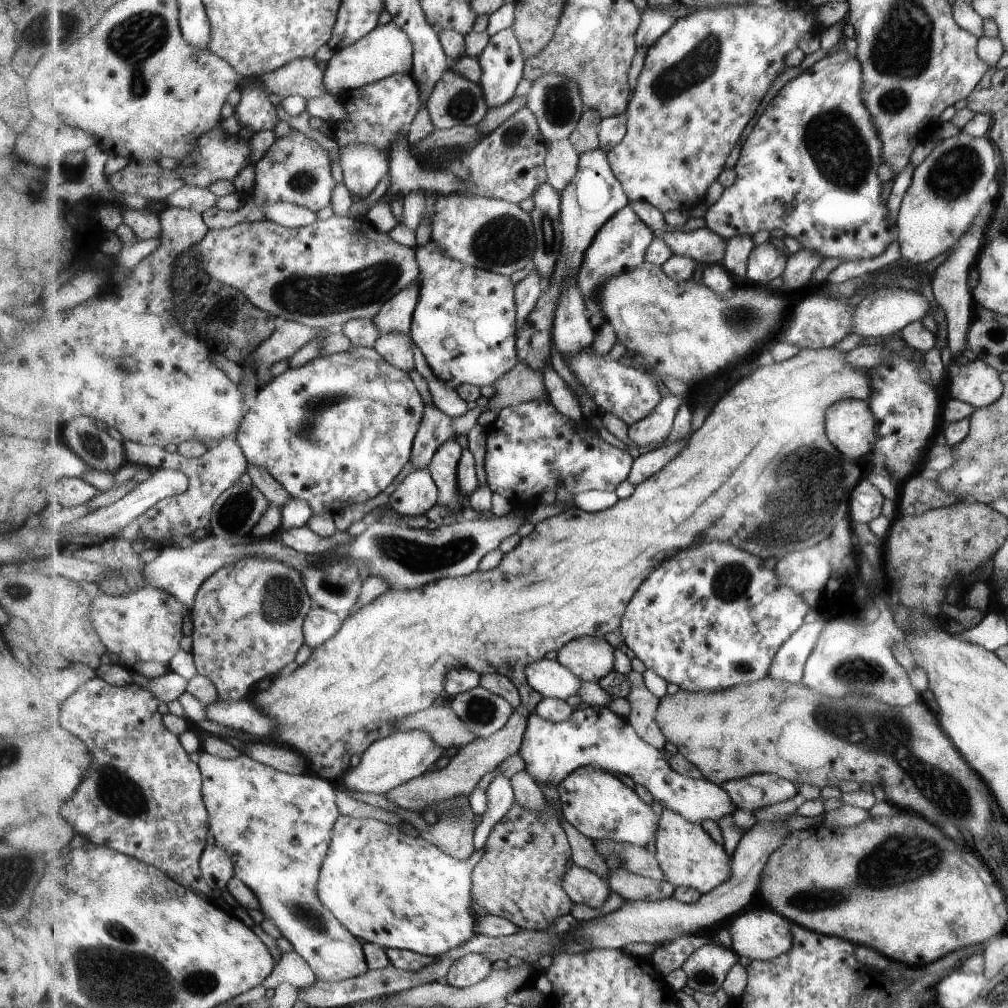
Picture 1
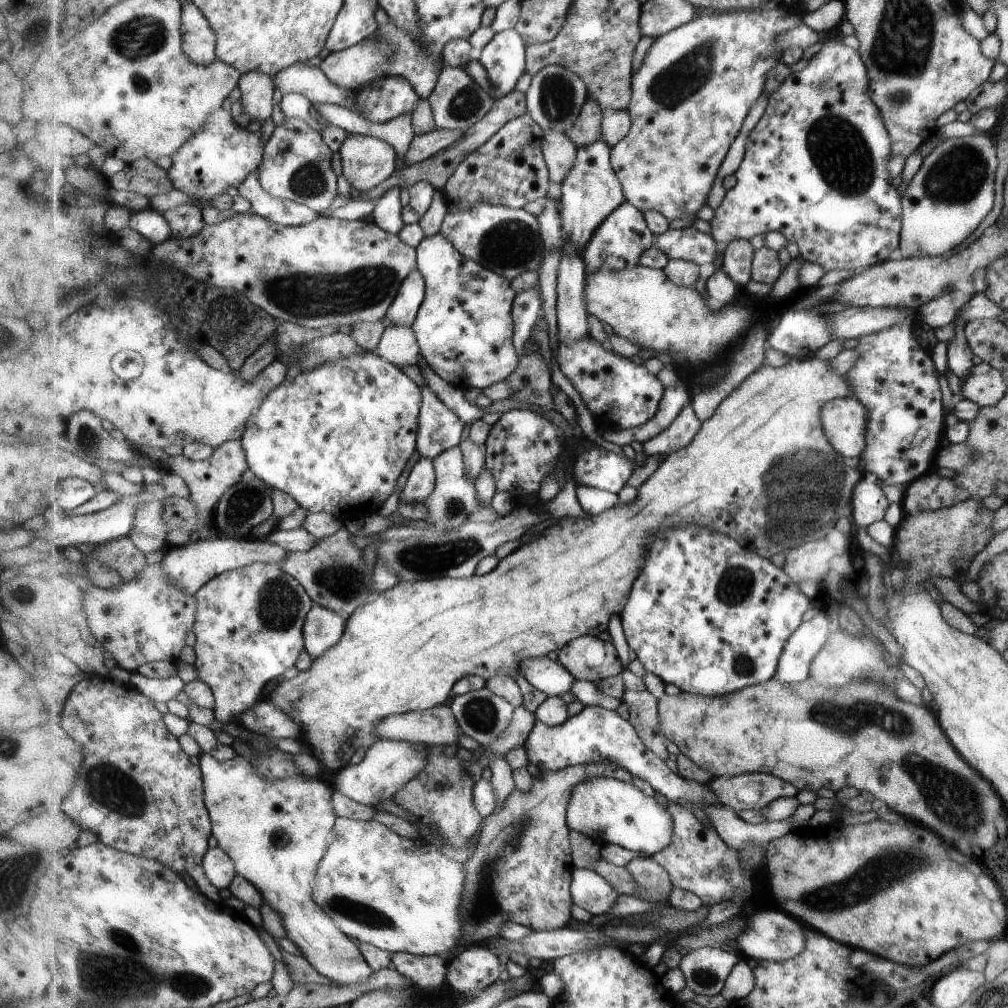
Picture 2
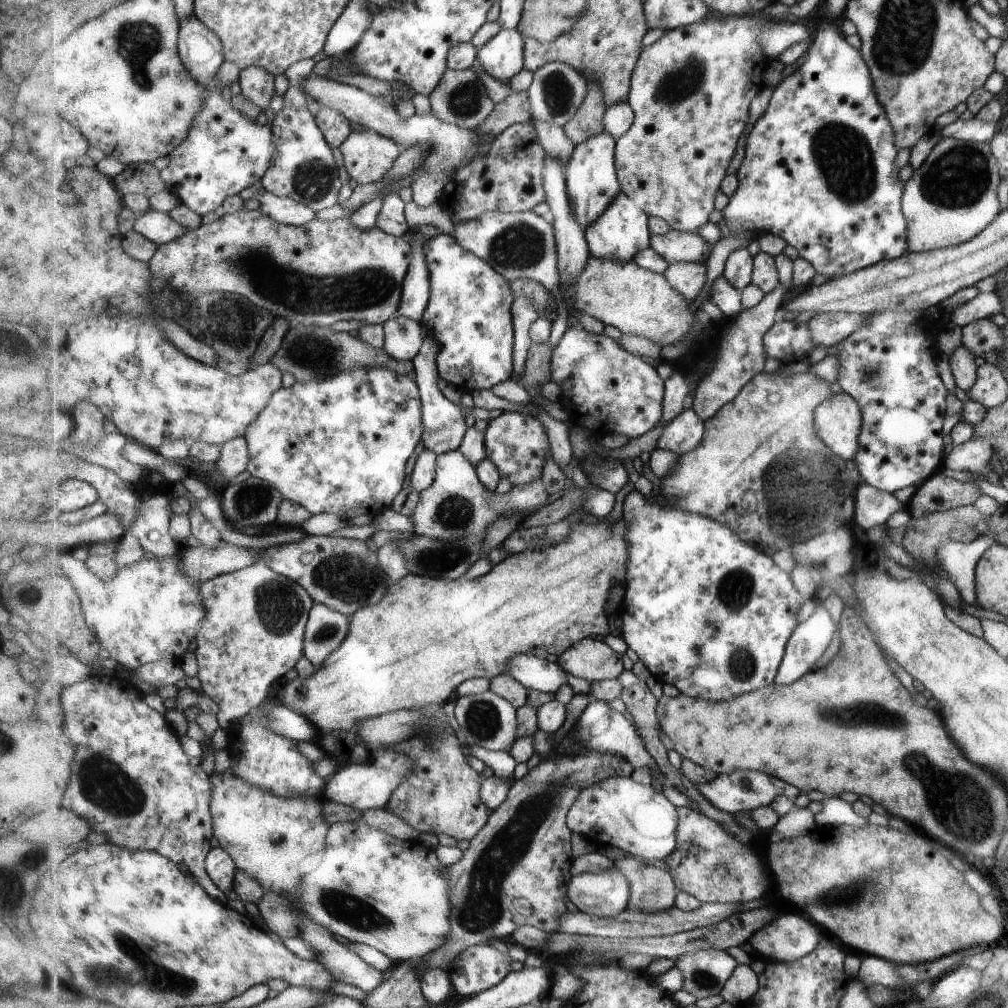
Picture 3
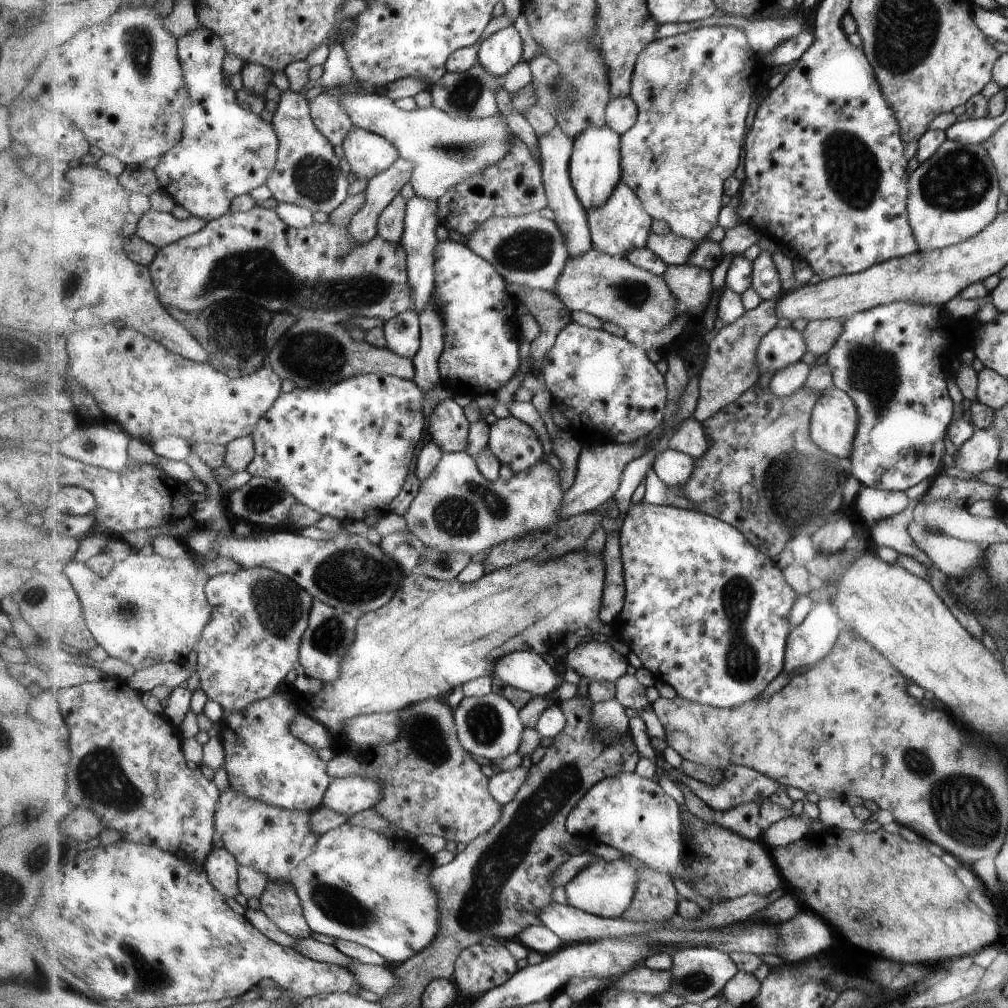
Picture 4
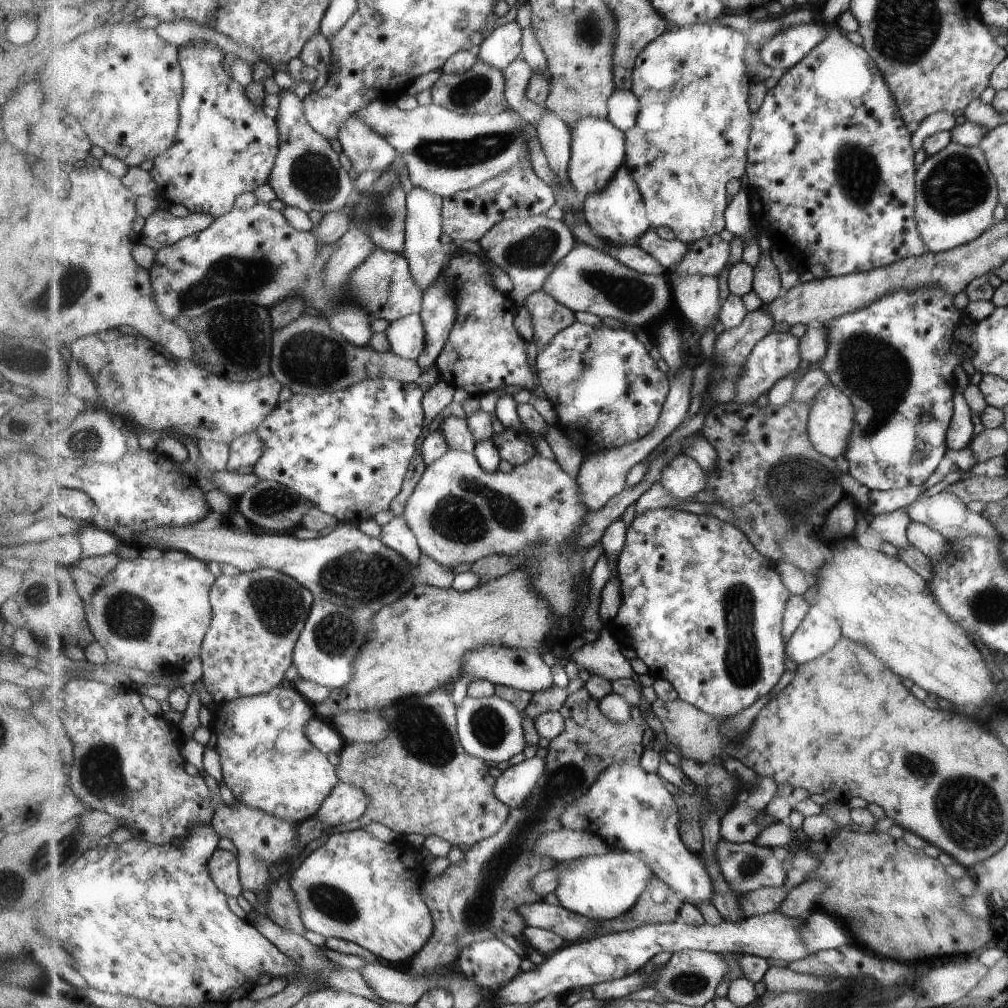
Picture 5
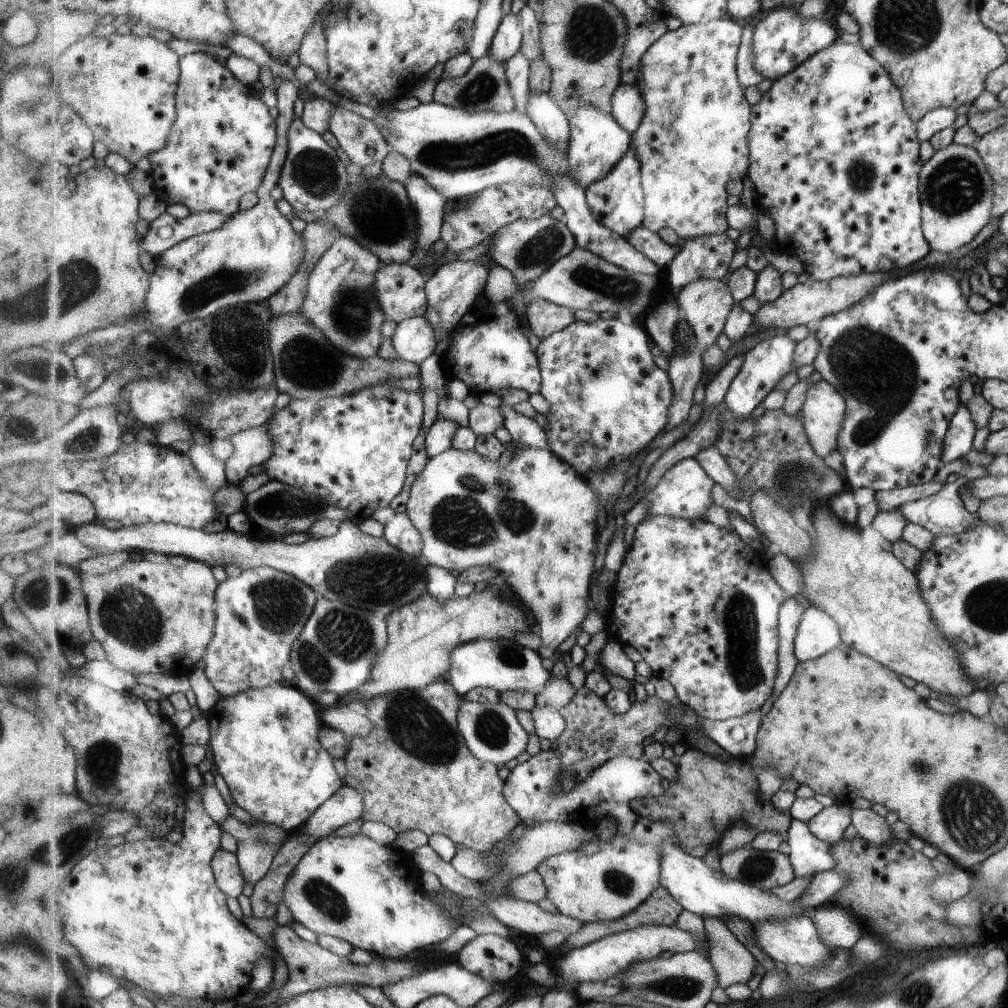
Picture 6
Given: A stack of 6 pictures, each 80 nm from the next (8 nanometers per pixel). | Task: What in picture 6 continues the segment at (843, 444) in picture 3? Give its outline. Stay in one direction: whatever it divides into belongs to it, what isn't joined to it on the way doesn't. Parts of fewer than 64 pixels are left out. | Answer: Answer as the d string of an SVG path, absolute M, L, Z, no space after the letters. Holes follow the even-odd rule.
M825 379L807 391L801 416L810 443L819 456L829 456L833 450L838 450L847 411L845 397Z

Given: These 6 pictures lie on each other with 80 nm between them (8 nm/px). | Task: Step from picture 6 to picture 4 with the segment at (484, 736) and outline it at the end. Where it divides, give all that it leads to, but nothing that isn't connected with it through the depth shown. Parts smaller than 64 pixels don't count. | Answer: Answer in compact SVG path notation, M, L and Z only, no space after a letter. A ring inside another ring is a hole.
M493 693L485 697L465 697L454 712L459 740L470 754L492 761L518 752L526 726L521 720L520 710L504 696Z

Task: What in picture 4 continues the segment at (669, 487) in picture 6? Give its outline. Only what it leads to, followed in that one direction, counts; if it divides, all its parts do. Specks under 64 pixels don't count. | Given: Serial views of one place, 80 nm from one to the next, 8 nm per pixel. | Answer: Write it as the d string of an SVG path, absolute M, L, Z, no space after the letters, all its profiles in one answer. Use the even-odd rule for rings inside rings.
M669 447L656 454L652 468L668 488L679 489L693 479L696 462L693 456Z

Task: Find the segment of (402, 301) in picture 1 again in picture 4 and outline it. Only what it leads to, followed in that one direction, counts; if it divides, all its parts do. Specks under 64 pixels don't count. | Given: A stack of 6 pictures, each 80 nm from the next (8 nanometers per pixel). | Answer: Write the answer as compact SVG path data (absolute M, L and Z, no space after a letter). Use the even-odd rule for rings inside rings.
M416 194L408 201L408 208L406 211L406 232L401 244L405 246L408 253L408 274L409 286L413 288L413 308L409 308L410 312L421 313L421 310L427 306L435 284L437 282L437 258L435 258L435 250L437 250L437 226L442 226L442 219L439 217L439 202L438 200L429 200Z

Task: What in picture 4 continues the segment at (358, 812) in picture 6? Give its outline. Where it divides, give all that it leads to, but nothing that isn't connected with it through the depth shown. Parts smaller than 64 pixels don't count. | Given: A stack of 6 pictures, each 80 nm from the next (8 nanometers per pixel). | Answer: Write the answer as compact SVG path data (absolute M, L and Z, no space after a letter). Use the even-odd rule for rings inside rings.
M348 775L332 781L322 805L355 816L363 810L373 809L382 800L383 790L377 779Z

